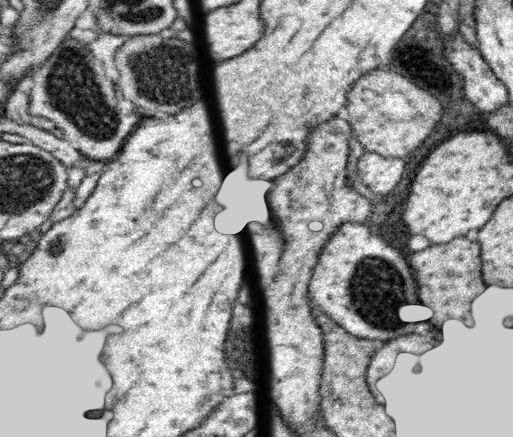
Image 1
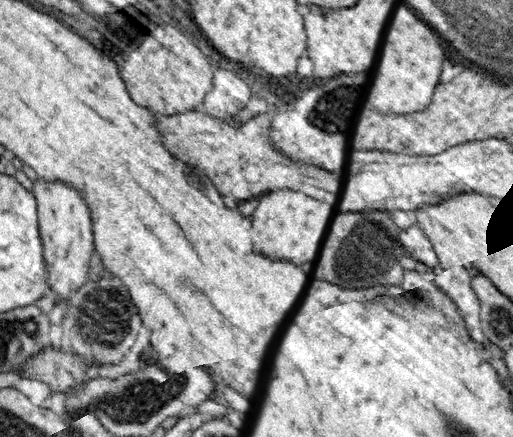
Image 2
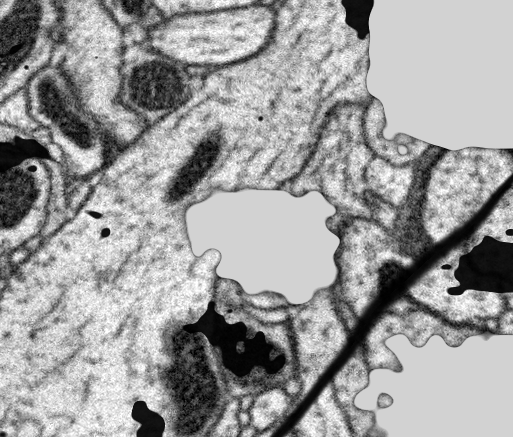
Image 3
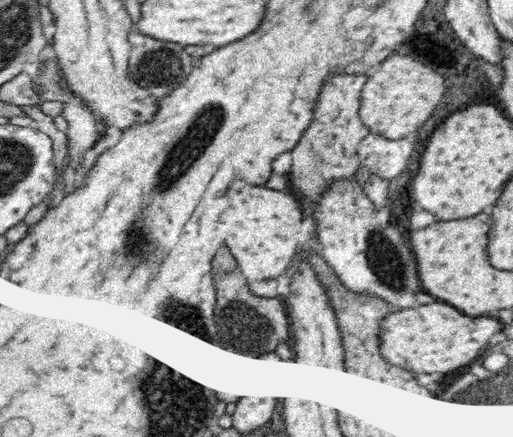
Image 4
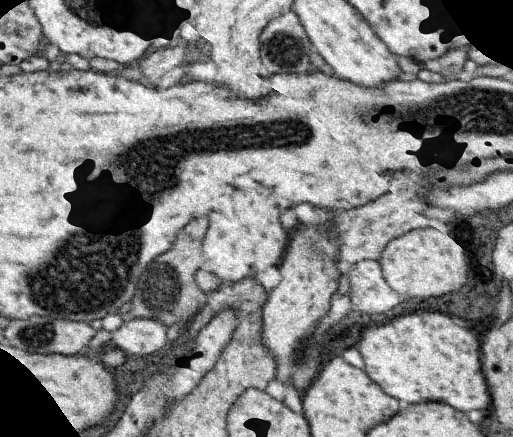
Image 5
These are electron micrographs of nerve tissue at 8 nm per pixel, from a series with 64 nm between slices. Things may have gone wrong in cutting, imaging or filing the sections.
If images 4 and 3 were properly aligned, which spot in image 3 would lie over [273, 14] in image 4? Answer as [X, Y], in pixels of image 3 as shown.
[274, 32]

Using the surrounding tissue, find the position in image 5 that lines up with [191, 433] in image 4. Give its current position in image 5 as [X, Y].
[77, 307]

